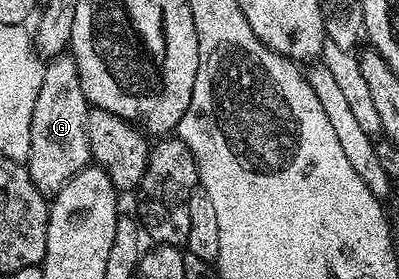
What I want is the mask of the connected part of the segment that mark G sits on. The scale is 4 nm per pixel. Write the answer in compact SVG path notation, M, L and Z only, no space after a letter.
M63 54L45 61L40 82L40 94L36 94L36 106L32 106L32 146L29 150L29 160L25 161L36 190L40 190L47 198L54 197L57 192L64 190L66 183L71 180L81 168L91 163L86 119L91 105L84 98L84 90L80 86L80 74L76 70L73 56Z

